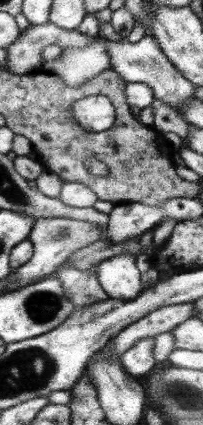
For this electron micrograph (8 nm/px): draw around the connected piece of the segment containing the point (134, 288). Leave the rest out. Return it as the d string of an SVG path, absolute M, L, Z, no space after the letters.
M118 253L96 266L96 276L104 292L114 300L131 301L144 291L135 256Z

